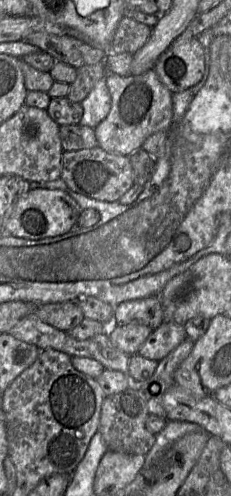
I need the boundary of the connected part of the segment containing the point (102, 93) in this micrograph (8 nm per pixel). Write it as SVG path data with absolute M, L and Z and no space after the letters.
M106 79L99 80L80 104L83 107L83 115L78 124L94 129L110 111L111 98Z

